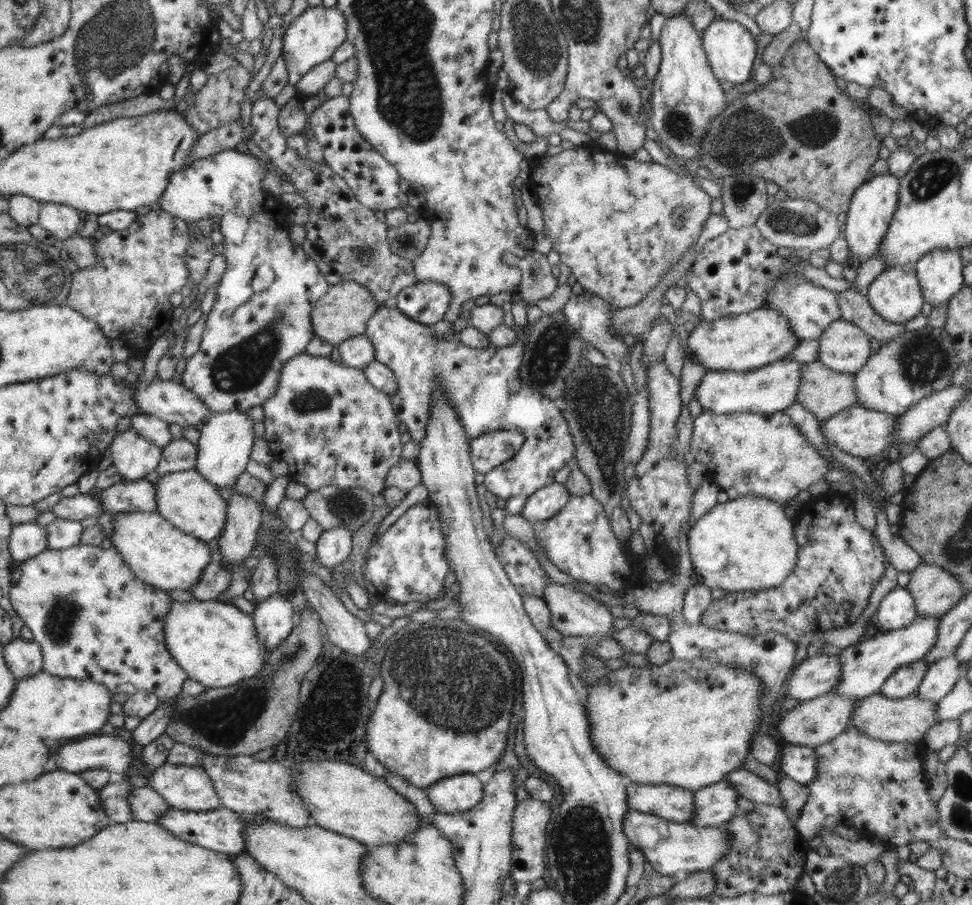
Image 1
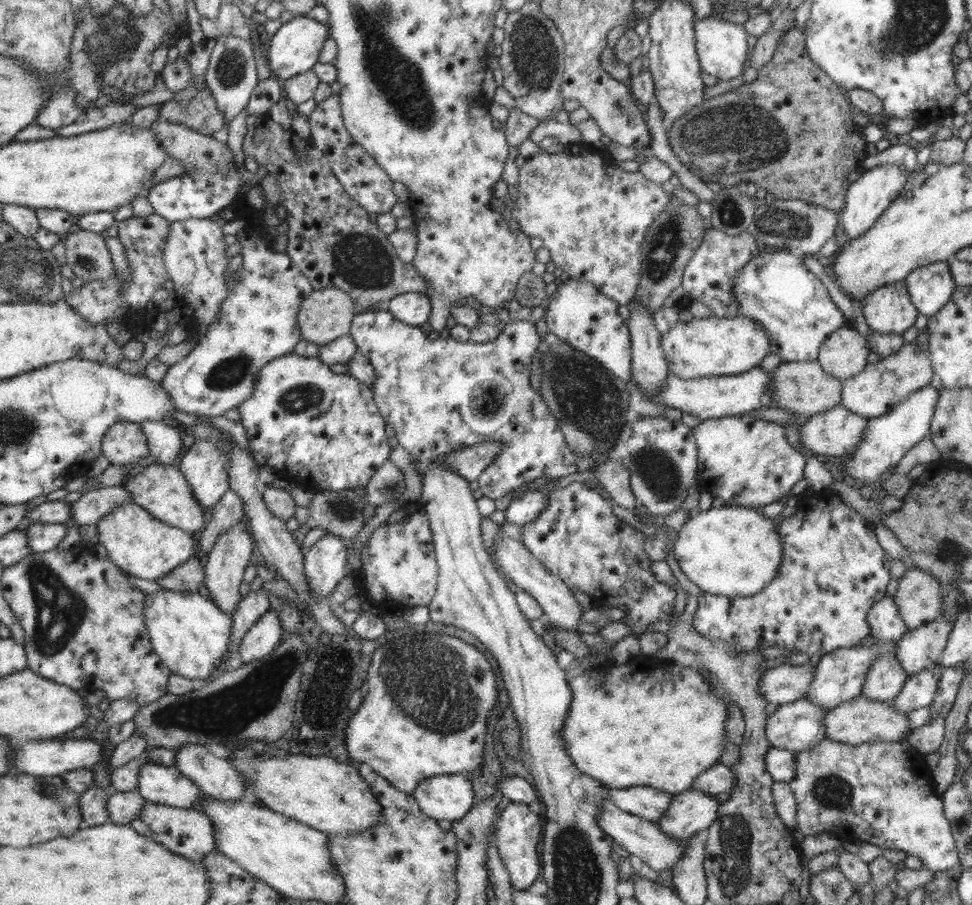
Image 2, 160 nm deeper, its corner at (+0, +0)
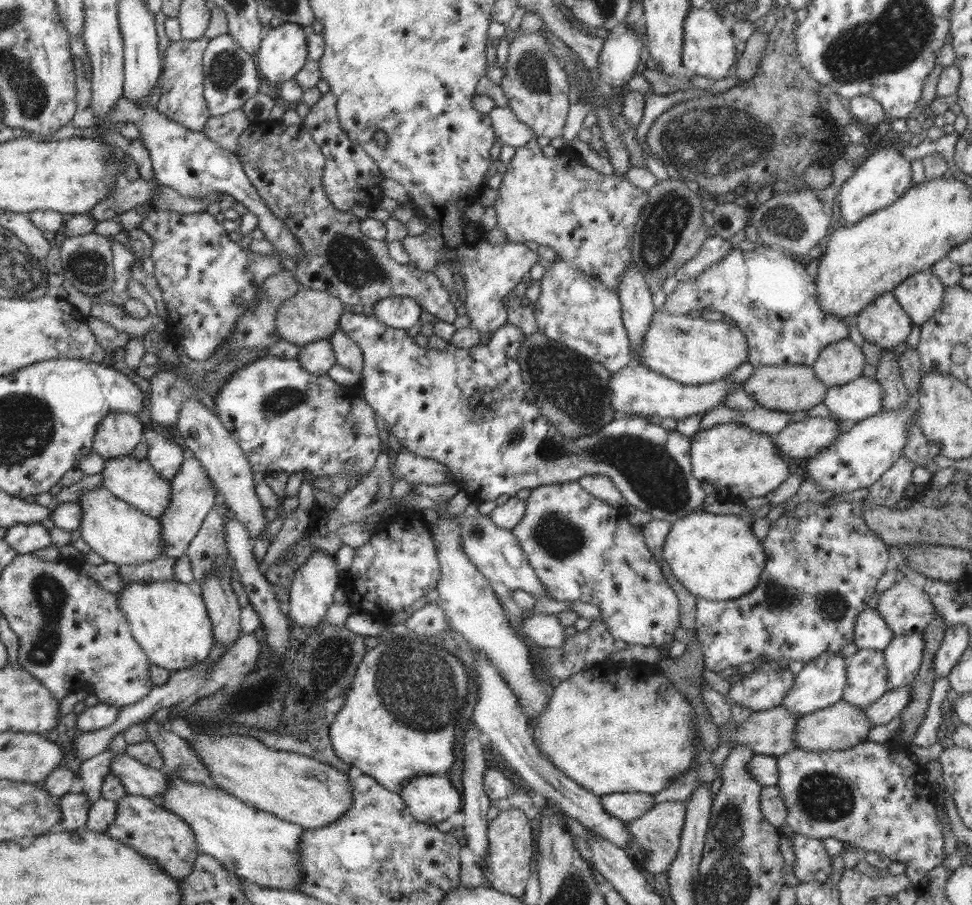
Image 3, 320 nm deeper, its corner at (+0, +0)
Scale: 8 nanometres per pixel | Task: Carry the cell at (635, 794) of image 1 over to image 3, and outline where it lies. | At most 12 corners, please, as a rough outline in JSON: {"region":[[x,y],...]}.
{"region":[[619,792],[600,795],[612,818],[624,822],[656,804],[652,794]]}

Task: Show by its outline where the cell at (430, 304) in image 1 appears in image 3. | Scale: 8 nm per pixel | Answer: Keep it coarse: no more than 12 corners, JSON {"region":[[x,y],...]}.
{"region":[[412,298],[379,300],[372,316],[409,329],[423,308]]}

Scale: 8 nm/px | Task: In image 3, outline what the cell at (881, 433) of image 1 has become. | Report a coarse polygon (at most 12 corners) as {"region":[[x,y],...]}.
{"region":[[840,420],[788,423],[773,443],[789,459],[808,458],[839,436]]}

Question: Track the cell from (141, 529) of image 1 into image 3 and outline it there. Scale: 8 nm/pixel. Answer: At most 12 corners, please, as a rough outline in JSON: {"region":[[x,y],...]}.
{"region":[[104,486],[84,491],[82,540],[105,561],[164,556],[157,518]]}

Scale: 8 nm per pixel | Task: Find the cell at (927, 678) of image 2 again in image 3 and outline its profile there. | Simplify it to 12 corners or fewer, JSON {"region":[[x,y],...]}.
{"region":[[911,686],[886,691],[863,711],[872,725],[900,716]]}

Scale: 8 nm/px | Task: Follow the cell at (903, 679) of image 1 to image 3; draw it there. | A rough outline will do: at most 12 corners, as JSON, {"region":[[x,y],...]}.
{"region":[[884,651],[846,658],[842,700],[865,708],[890,690]]}

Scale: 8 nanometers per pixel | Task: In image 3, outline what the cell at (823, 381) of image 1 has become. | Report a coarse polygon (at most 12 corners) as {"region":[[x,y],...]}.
{"region":[[806,365],[759,366],[746,394],[792,414],[824,402],[828,387]]}

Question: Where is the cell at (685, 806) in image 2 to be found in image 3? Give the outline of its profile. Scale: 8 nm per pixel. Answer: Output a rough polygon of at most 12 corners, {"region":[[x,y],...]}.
{"region":[[685,801],[627,821],[628,850],[651,874],[677,856]]}

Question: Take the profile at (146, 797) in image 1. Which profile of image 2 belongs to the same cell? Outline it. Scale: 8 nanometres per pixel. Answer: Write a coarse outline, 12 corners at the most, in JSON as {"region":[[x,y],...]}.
{"region":[[137,789],[107,800],[109,822],[130,824],[146,800]]}

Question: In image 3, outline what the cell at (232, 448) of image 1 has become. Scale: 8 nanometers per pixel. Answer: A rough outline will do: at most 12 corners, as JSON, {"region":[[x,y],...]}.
{"region":[[188,449],[163,515],[164,555],[179,558],[219,493]]}

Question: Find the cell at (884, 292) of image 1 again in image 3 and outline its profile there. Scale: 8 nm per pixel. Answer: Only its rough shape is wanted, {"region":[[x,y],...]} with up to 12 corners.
{"region":[[892,291],[856,317],[862,338],[884,349],[913,324]]}

